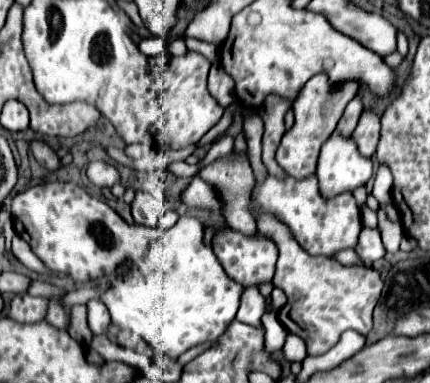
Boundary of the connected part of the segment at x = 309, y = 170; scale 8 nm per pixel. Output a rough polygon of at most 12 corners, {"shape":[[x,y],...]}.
{"shape":[[314,75],[294,101],[294,125],[276,163],[294,179],[316,173],[318,153],[358,83]]}

